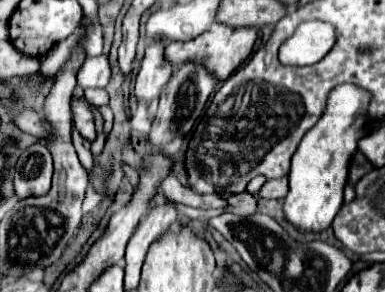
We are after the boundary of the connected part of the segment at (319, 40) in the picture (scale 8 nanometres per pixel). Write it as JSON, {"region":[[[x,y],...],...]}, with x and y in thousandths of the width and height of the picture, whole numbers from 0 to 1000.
{"region":[[[784,72],[727,154],[722,202],[743,223],[826,216],[873,147],[873,99],[842,72]]]}

